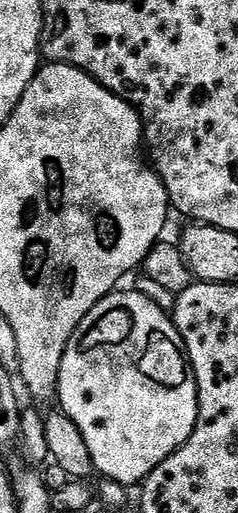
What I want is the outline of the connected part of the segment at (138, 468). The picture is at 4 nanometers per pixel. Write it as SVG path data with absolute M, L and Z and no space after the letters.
M118 289L106 299L100 299L95 305L95 309L91 309L91 313L87 313L87 317L83 317L83 321L75 329L75 333L63 353L63 365L59 369L59 381L57 382L57 399L59 404L61 403L60 410L64 415L71 417L71 421L75 421L75 425L79 425L79 433L83 433L83 441L87 441L87 449L91 453L91 461L96 474L99 473L98 476L115 481L126 489L133 489L144 483L145 478L156 467L163 465L163 461L167 461L167 457L171 457L171 453L175 453L189 440L197 424L197 382L193 376L193 369L189 366L189 356L185 353L185 342L177 326L173 324L170 312L164 311L155 305L154 301L134 289L128 289L128 291Z

